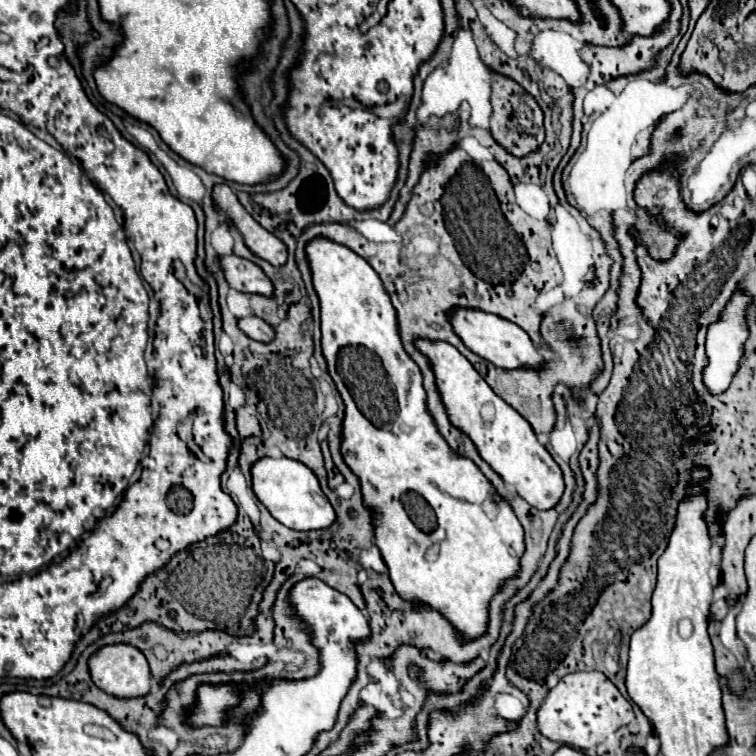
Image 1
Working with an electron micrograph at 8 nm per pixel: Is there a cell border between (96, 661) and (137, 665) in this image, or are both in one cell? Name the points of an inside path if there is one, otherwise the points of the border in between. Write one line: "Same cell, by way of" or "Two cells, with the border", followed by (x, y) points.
Same cell, by way of (117, 665)

